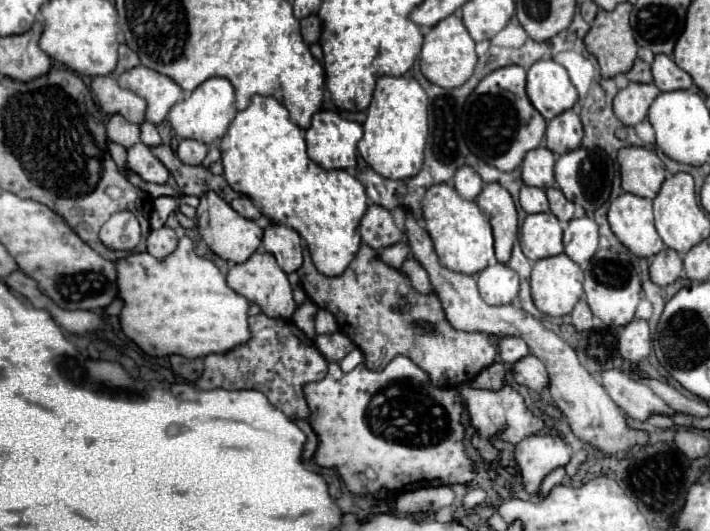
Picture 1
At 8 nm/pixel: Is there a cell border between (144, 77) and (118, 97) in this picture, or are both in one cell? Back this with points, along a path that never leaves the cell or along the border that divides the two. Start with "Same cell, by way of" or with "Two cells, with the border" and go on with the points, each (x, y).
Two cells, with the border (115, 78), (117, 84), (121, 85), (121, 88), (127, 88), (127, 90), (135, 92), (137, 96), (145, 100), (146, 119)

